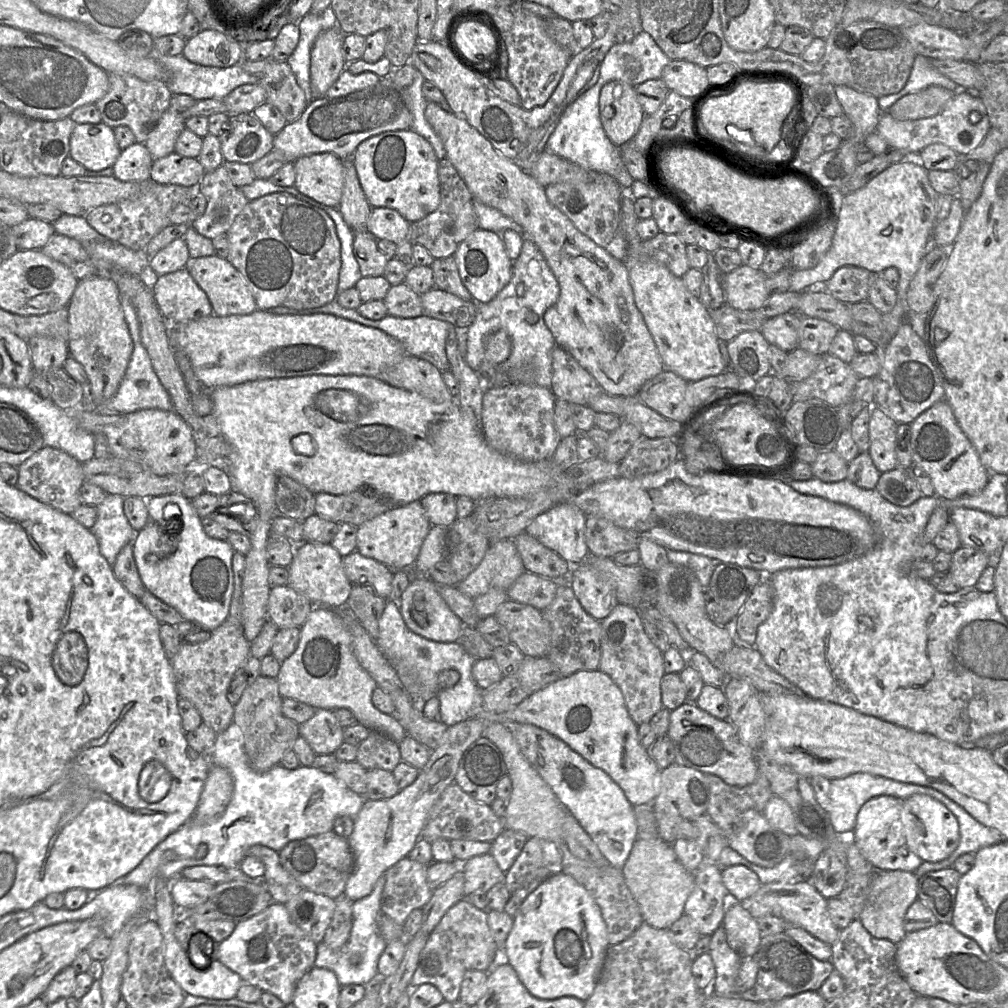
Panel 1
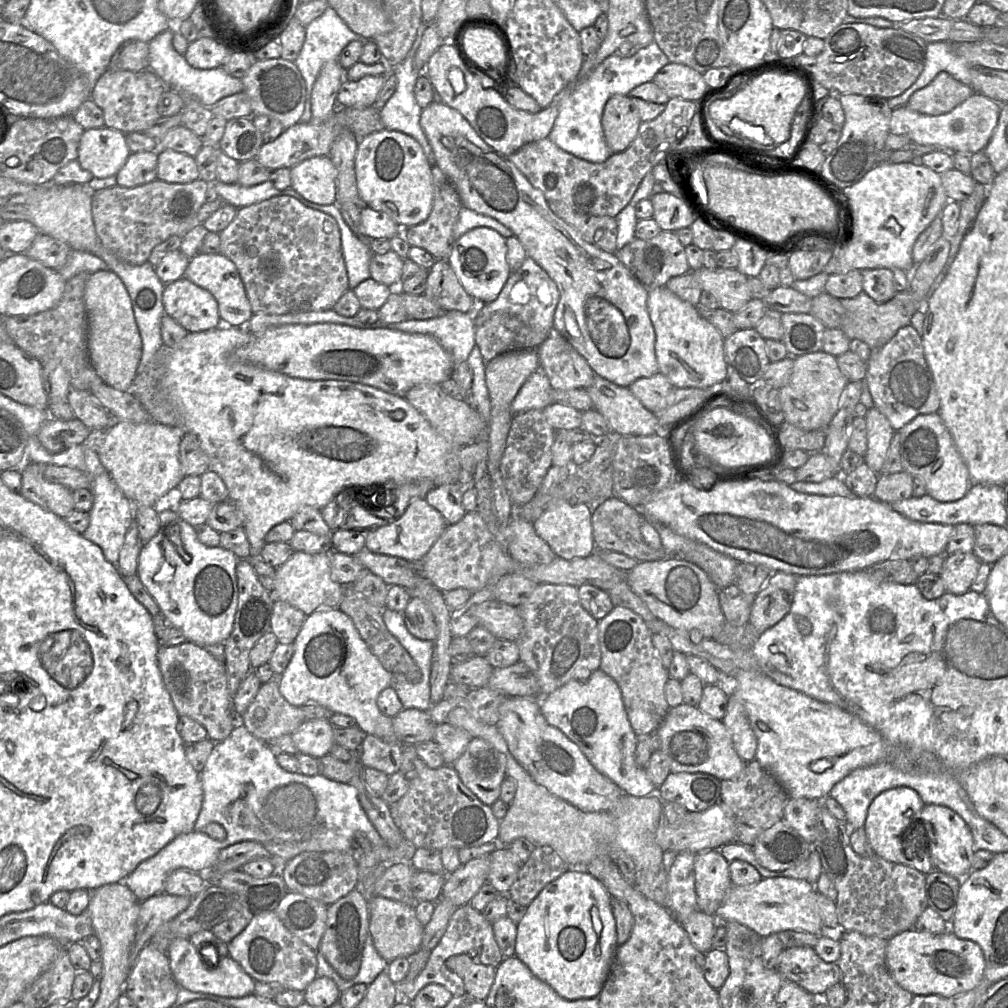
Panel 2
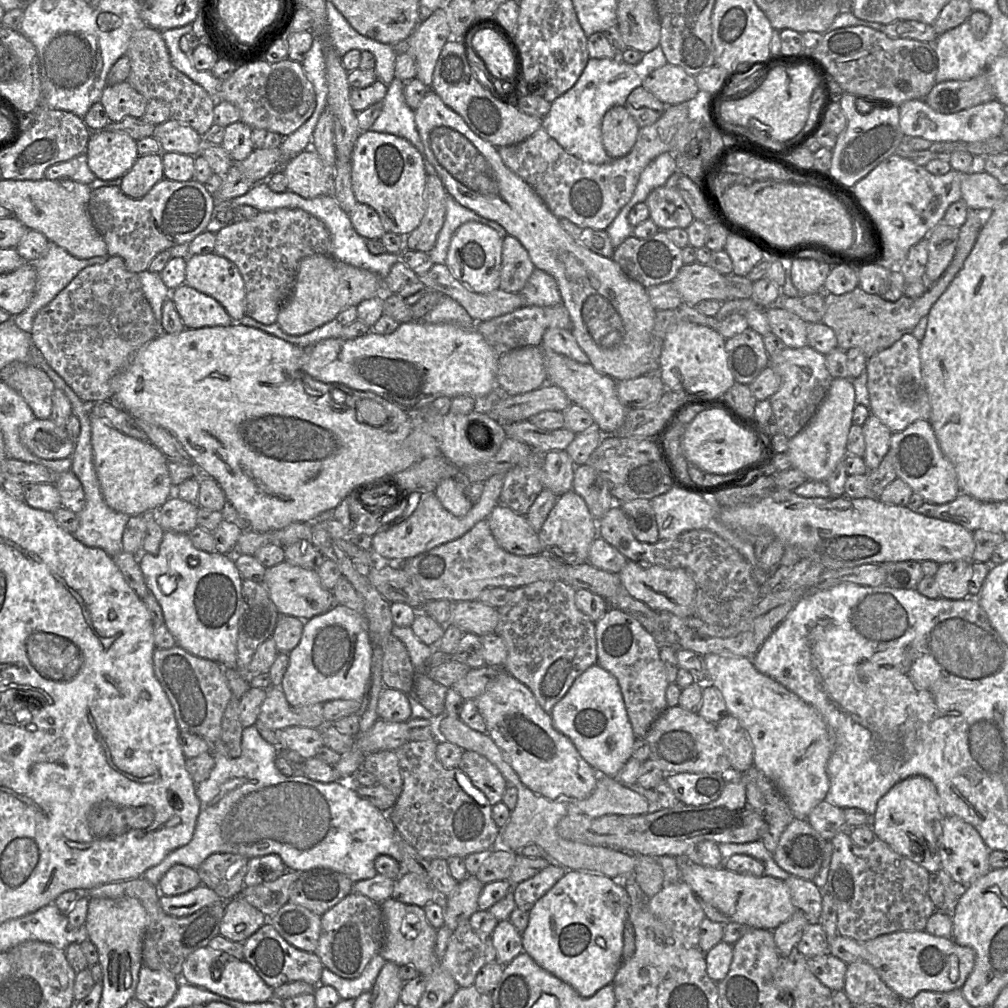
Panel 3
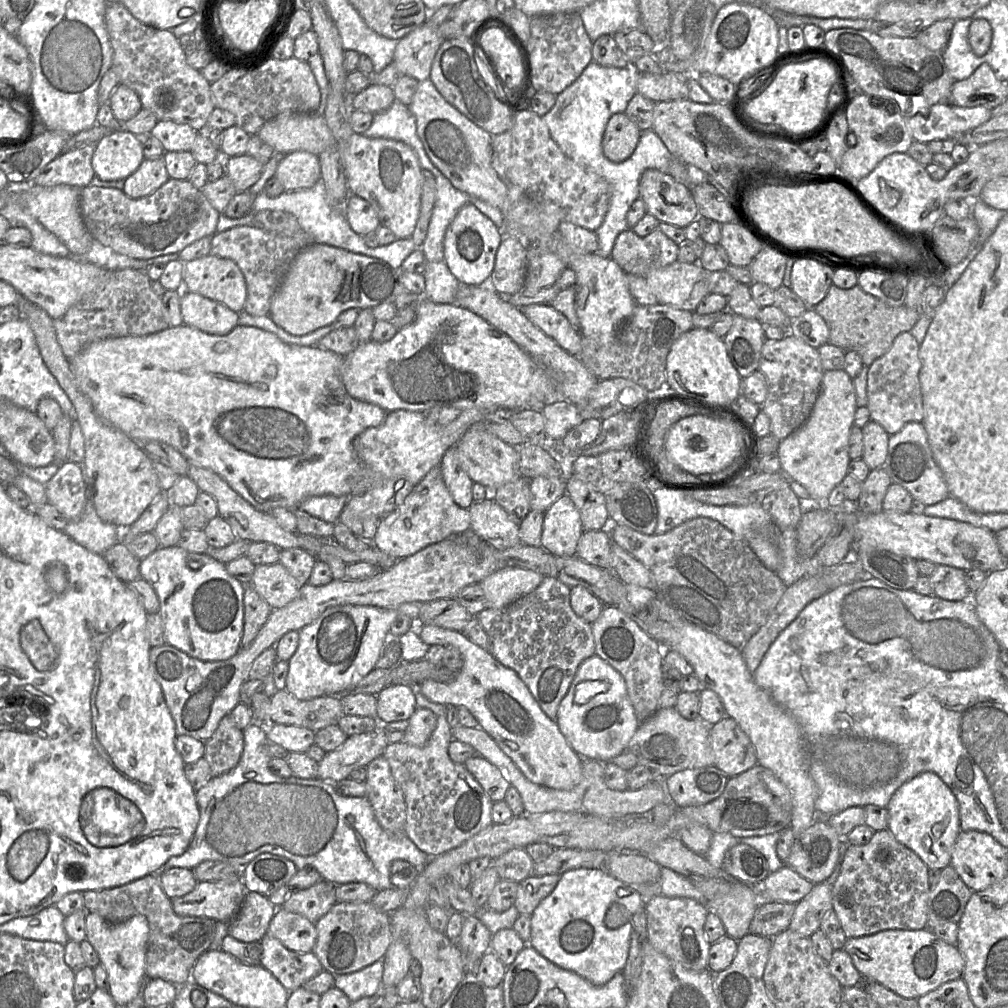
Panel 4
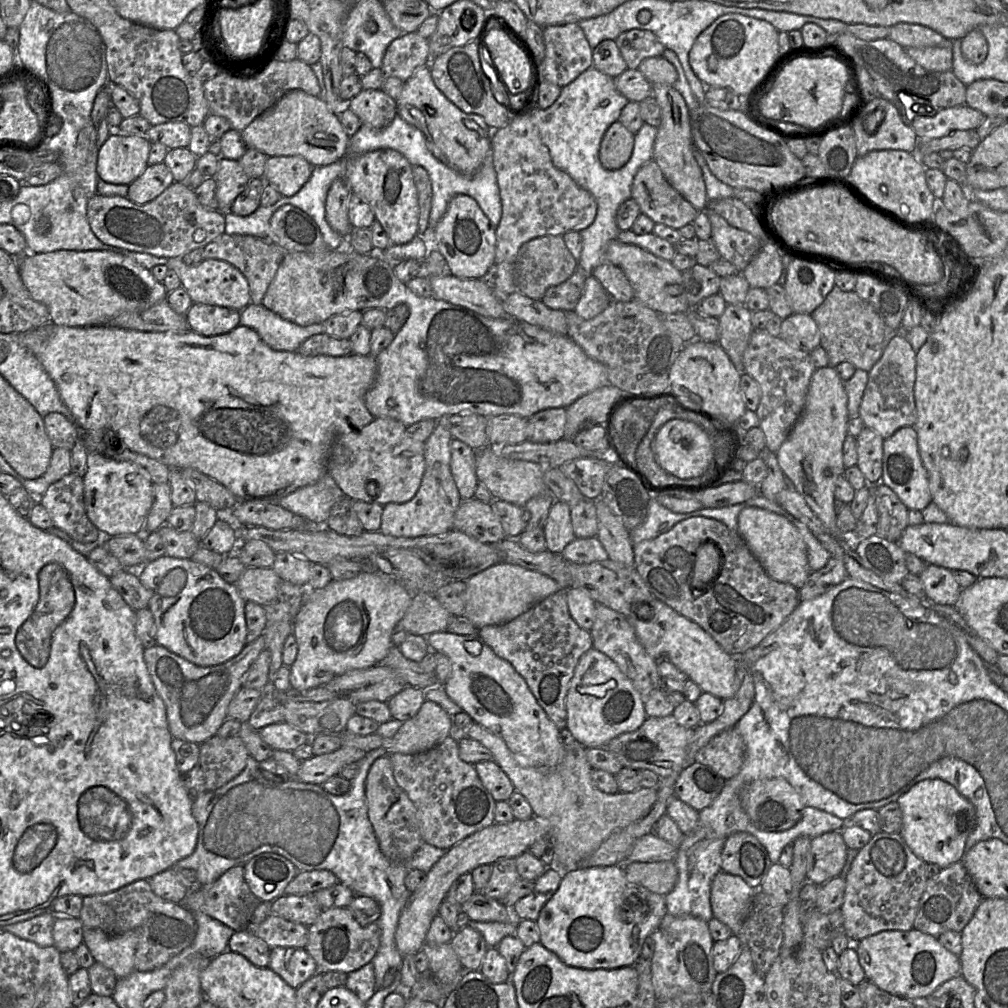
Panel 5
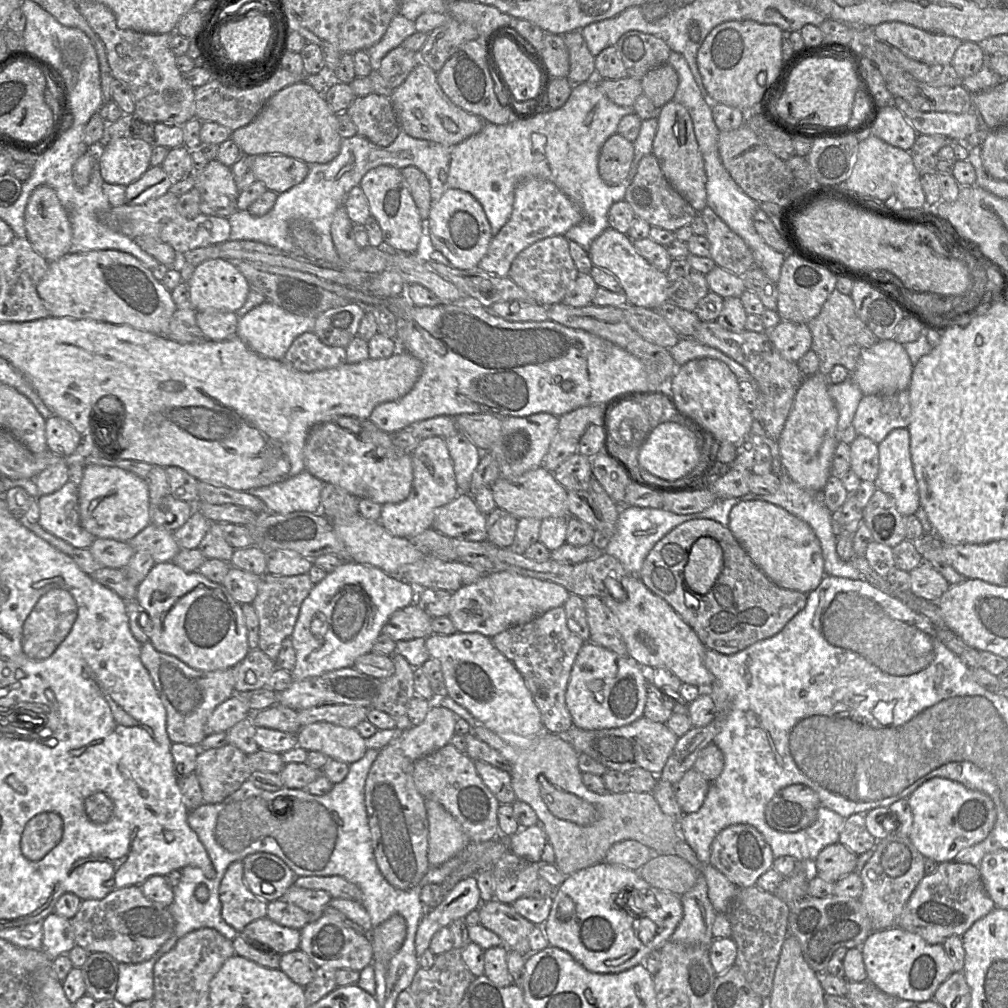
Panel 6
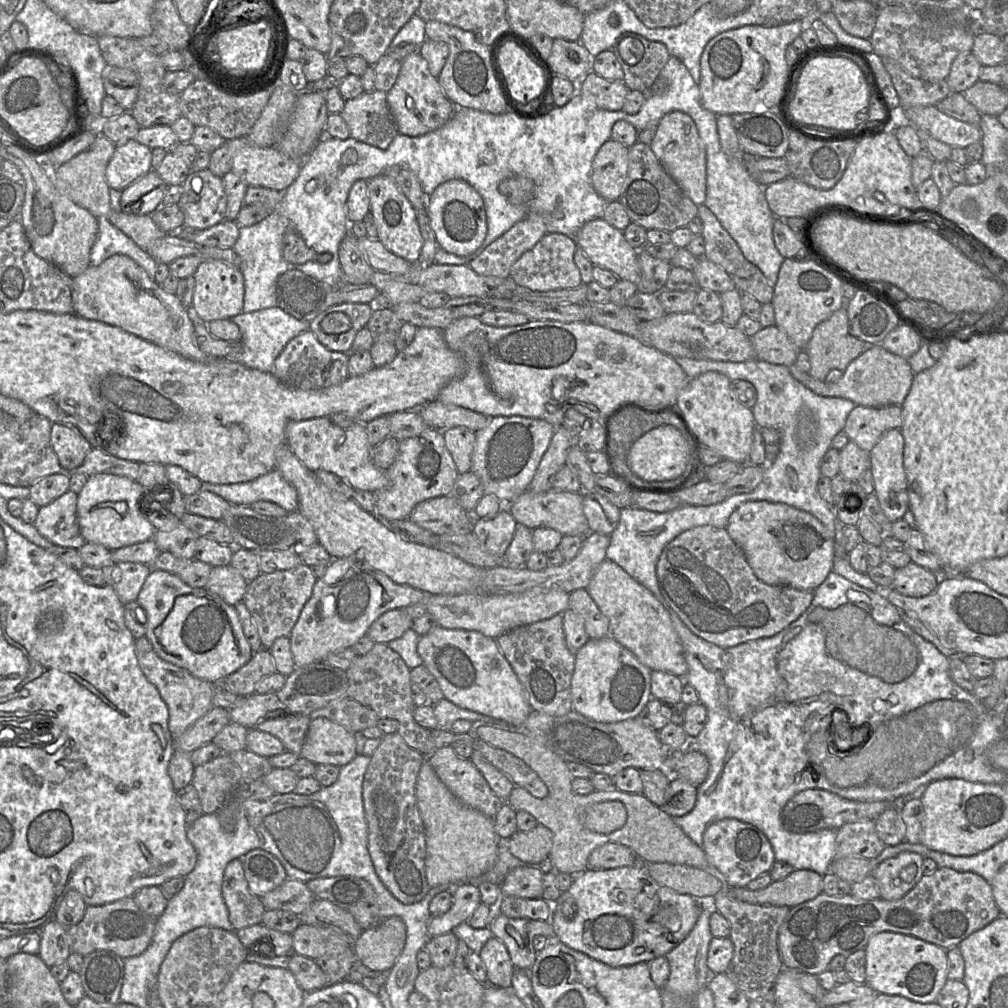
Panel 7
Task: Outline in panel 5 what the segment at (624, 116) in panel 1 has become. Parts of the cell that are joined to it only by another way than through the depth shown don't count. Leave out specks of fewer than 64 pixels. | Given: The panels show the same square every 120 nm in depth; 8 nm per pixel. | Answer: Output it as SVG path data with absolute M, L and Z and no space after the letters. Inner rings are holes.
M619 120L606 130L600 143L599 159L607 170L618 170L625 166L632 156L635 134Z

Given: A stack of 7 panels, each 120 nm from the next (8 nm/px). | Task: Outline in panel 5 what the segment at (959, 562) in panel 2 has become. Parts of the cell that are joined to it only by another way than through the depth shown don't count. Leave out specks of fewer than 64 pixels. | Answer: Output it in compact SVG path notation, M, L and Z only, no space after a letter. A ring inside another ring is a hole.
M928 564L919 574L923 584L924 598L942 605L955 605L961 595L962 588L945 567Z

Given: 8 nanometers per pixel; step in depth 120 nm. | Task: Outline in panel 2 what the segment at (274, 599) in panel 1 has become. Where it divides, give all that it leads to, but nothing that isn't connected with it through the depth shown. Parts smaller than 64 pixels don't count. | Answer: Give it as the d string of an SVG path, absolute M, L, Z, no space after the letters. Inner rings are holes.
M275 599L273 604L271 630L279 642L294 642L306 615L289 603Z

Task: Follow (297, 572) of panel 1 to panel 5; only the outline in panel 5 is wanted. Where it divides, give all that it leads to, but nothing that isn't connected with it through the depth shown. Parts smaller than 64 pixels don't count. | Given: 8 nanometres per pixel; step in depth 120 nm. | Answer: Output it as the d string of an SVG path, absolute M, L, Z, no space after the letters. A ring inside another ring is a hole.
M246 568L235 586L246 601L255 602L263 607L272 603L278 595L282 579L273 568Z

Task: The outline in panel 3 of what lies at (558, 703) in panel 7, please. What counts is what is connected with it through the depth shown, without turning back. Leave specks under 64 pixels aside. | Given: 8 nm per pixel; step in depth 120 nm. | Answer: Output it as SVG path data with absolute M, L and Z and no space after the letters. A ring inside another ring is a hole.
M561 580L537 581L513 589L512 600L497 609L499 622L495 633L504 640L508 651L504 668L532 691L548 713L564 697L575 679L598 661L596 622L577 608L575 593L574 587Z

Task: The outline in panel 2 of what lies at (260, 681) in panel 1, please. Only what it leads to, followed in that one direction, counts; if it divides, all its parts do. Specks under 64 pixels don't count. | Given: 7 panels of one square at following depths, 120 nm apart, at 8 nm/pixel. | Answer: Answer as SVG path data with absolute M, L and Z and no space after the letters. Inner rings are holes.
M277 678L262 683L239 723L266 744L282 735L291 735L304 721L301 707L288 703L279 691Z

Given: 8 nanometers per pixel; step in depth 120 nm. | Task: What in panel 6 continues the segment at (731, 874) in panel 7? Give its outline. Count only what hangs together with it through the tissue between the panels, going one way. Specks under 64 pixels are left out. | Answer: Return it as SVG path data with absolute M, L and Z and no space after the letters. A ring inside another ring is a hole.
M734 824L724 828L711 844L710 864L738 888L754 886L757 879L772 867L774 859L769 844L757 829L748 824Z

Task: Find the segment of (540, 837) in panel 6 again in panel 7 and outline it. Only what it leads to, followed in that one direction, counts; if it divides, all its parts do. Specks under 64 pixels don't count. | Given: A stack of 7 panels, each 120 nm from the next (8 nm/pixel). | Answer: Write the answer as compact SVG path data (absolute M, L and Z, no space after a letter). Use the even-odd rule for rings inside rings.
M541 824L530 831L517 830L508 841L510 853L525 865L538 866L550 854L553 843L551 830Z

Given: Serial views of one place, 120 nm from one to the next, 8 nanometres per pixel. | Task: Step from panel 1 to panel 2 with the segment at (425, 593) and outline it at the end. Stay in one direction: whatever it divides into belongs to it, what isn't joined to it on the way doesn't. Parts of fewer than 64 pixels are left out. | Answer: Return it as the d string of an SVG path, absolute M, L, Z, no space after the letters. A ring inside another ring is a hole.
M411 597L402 612L409 632L421 640L434 641L437 637L437 625L428 605L420 598Z

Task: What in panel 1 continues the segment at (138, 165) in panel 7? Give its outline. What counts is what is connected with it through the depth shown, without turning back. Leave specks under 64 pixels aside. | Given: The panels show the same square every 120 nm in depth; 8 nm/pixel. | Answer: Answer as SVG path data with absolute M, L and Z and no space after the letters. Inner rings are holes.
M77 124L70 136L69 156L88 172L112 167L120 152L113 128L99 124Z

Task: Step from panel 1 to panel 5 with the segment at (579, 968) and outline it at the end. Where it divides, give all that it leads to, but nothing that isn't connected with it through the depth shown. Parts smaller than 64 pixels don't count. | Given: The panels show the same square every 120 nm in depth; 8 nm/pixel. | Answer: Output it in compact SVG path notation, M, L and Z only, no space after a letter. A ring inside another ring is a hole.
M623 865L580 868L563 873L557 891L541 909L536 920L540 933L539 943L555 953L565 964L577 968L592 970L633 966L641 957L645 939L659 927L667 912L665 895L629 882ZM632 895L641 900L641 908L629 902Z

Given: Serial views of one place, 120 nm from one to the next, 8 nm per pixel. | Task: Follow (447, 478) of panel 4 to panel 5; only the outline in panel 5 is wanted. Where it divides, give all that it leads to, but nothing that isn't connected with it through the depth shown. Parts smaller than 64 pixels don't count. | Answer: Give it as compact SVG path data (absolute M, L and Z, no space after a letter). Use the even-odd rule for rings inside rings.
M452 439L450 449L451 473L460 497L462 501L473 499L479 482L476 476L477 450L457 439Z

